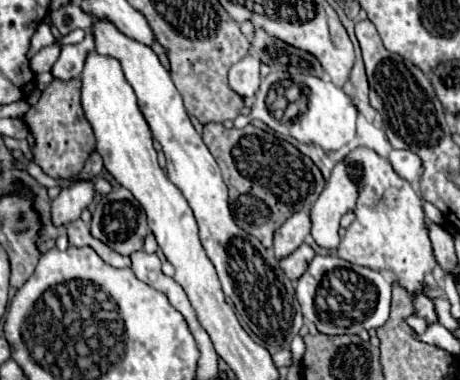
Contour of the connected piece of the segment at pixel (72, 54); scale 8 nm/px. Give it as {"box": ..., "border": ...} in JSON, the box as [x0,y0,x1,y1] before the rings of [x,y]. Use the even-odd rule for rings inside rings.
{"box":[51,31,95,81],"border":[[[87,31],[85,39],[81,43],[75,43],[75,45],[65,45],[61,49],[61,57],[57,59],[57,63],[53,65],[51,73],[55,79],[61,79],[61,81],[69,81],[69,79],[75,79],[81,75],[83,67],[85,67],[85,61],[87,61],[87,55],[95,51],[95,45],[93,45],[93,35]]]}

